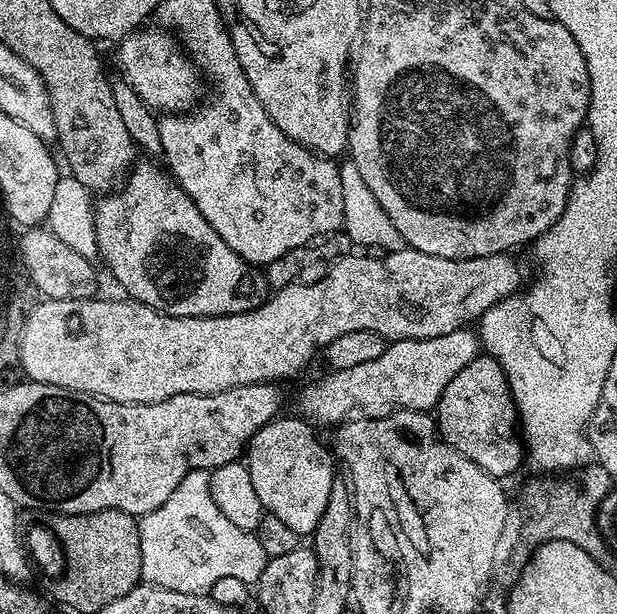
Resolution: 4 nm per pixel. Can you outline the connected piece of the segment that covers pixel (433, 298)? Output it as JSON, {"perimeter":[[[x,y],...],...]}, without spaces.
{"perimeter":[[[403,245],[398,249],[388,250],[379,261],[373,261],[370,257],[365,257],[362,253],[352,253],[344,255],[342,259],[334,260],[330,264],[331,267],[327,271],[327,276],[324,279],[319,279],[316,283],[303,283],[304,281],[296,281],[290,283],[287,287],[278,288],[270,297],[264,299],[263,303],[259,307],[255,307],[251,311],[245,313],[237,313],[236,315],[202,315],[201,317],[177,317],[176,315],[166,315],[160,311],[155,311],[149,305],[144,303],[137,303],[130,297],[122,297],[123,299],[101,299],[102,297],[94,297],[92,299],[81,299],[81,300],[55,300],[44,298],[42,301],[36,302],[32,310],[35,315],[28,312],[31,316],[31,323],[24,323],[23,330],[25,331],[25,338],[23,339],[23,358],[22,361],[22,374],[27,375],[26,378],[32,383],[48,383],[49,385],[57,385],[58,387],[64,387],[65,389],[73,389],[74,391],[88,391],[91,395],[98,395],[100,399],[112,399],[114,403],[156,403],[157,401],[165,401],[169,397],[174,395],[212,395],[213,393],[221,393],[225,389],[233,389],[234,387],[240,387],[241,385],[253,385],[254,383],[269,383],[272,381],[280,381],[279,379],[287,379],[290,375],[295,375],[315,354],[320,354],[321,349],[326,348],[327,344],[331,343],[337,337],[341,337],[345,333],[357,333],[358,331],[372,331],[378,335],[382,335],[384,340],[394,341],[397,339],[428,339],[429,337],[445,337],[445,333],[453,333],[454,331],[464,330],[468,325],[478,324],[479,318],[486,313],[493,305],[497,305],[505,297],[515,294],[516,291],[520,290],[524,286],[525,280],[523,280],[523,267],[514,259],[514,254],[511,253],[500,253],[498,255],[486,255],[485,257],[469,257],[468,259],[450,259],[449,257],[437,257],[433,253],[421,253],[417,249]]]}

